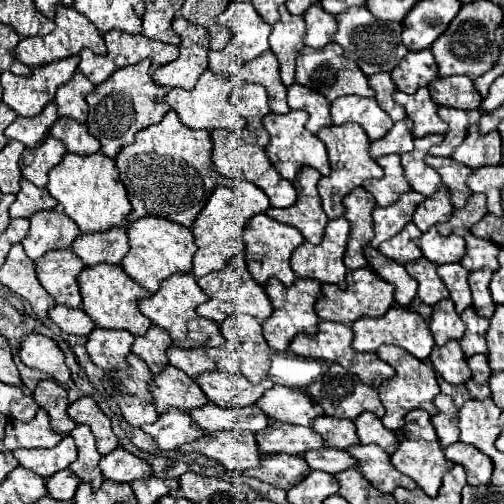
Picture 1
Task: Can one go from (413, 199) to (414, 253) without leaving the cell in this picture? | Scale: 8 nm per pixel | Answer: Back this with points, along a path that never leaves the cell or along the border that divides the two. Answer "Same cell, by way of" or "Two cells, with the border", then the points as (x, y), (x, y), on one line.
Two cells, with the border (378, 249), (386, 240), (389, 240), (390, 238), (396, 236), (398, 232), (402, 231), (402, 228), (404, 228), (406, 224), (409, 224), (412, 221)

